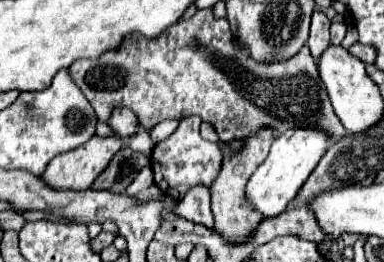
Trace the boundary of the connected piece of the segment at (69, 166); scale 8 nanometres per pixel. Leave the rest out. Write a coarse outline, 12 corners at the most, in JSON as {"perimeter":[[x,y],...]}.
{"perimeter":[[93,135],[51,159],[41,179],[55,189],[87,189],[121,147]]}

